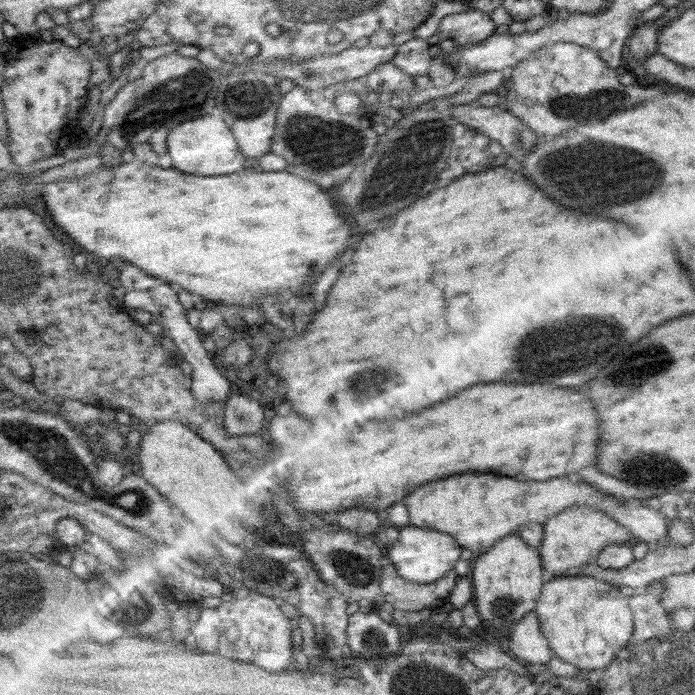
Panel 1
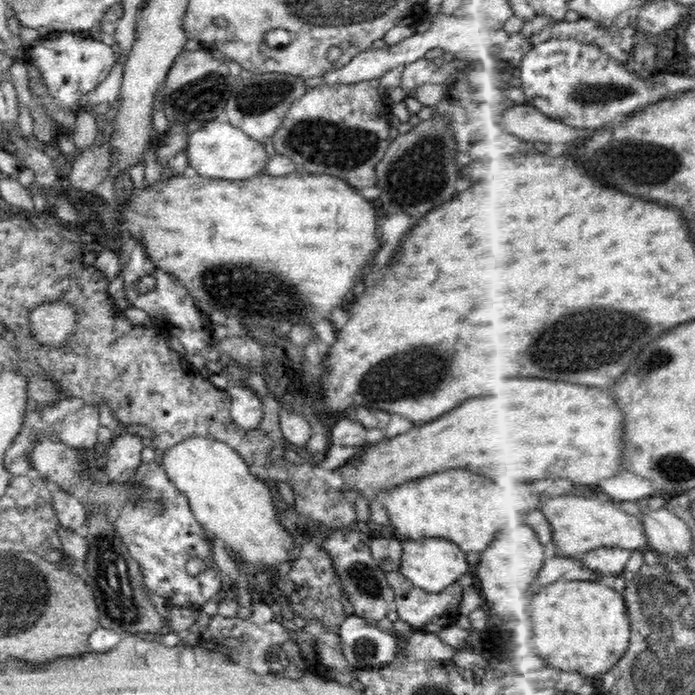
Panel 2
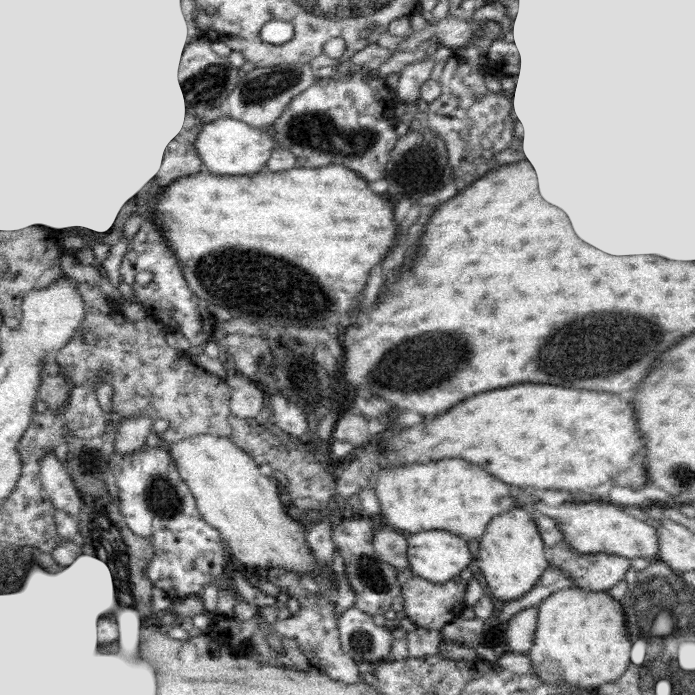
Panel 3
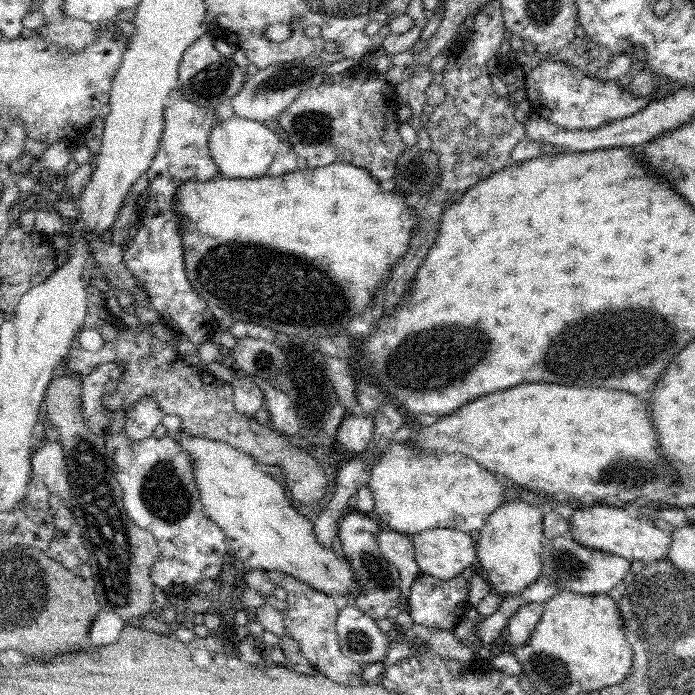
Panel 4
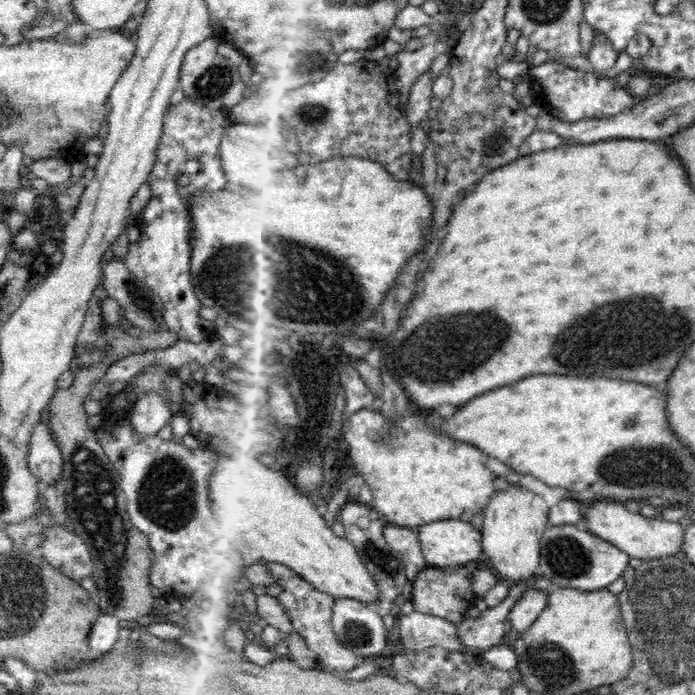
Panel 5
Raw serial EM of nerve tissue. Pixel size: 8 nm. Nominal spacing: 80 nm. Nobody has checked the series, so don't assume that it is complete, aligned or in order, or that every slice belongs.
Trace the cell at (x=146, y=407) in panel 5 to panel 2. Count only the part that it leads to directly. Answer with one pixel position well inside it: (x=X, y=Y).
(x=124, y=458)

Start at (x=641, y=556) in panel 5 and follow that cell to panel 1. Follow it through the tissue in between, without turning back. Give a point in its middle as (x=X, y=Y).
(x=572, y=539)

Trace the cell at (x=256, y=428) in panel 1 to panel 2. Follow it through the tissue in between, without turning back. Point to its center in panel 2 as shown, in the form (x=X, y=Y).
(x=247, y=411)

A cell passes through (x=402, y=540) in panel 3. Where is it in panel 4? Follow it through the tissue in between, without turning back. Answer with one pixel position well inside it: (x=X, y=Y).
(x=399, y=547)

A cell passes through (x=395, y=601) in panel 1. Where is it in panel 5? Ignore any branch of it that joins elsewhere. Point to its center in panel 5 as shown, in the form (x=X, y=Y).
(x=449, y=594)

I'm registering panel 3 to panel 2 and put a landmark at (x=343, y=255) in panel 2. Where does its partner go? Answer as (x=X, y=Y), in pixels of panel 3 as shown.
(x=342, y=248)

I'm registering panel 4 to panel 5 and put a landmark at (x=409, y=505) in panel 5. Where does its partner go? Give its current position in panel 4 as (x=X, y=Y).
(x=408, y=512)

